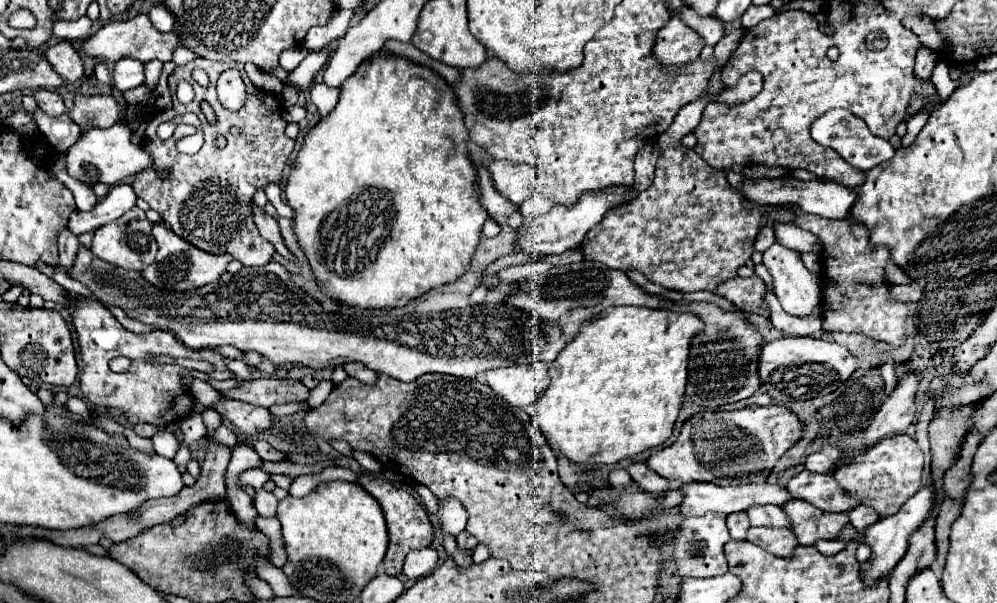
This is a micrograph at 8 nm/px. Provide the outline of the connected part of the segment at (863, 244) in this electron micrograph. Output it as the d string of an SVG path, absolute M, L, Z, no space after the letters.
M783 206L789 208L797 220L795 224L803 230L809 230L811 234L817 236L817 240L823 244L823 260L833 260L833 264L821 264L821 286L823 286L823 302L821 302L821 310L823 310L823 332L857 332L857 334L865 334L873 340L881 340L891 344L893 348L899 348L905 344L907 332L905 332L905 320L911 314L911 304L909 302L899 302L895 298L891 298L889 288L891 284L885 278L885 266L887 260L891 258L889 248L885 246L873 246L869 242L869 230L865 228L865 224L859 222L849 222L849 220L827 220L821 216L813 216L807 212L801 212L801 208L797 206Z

